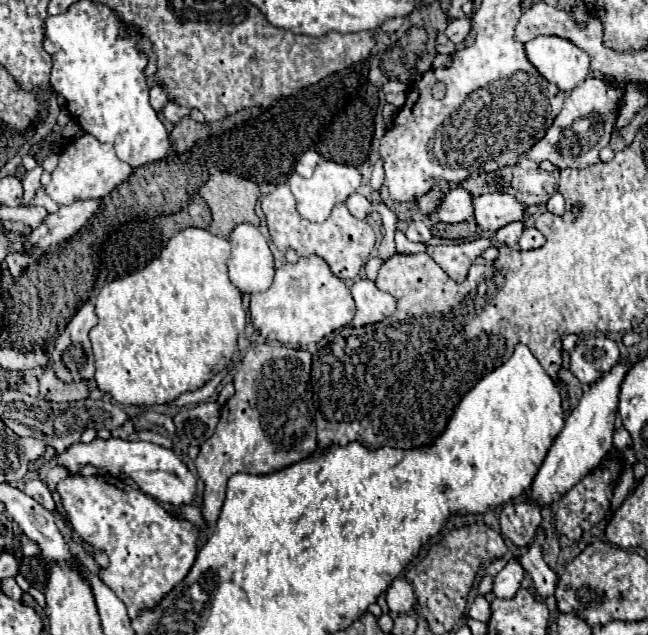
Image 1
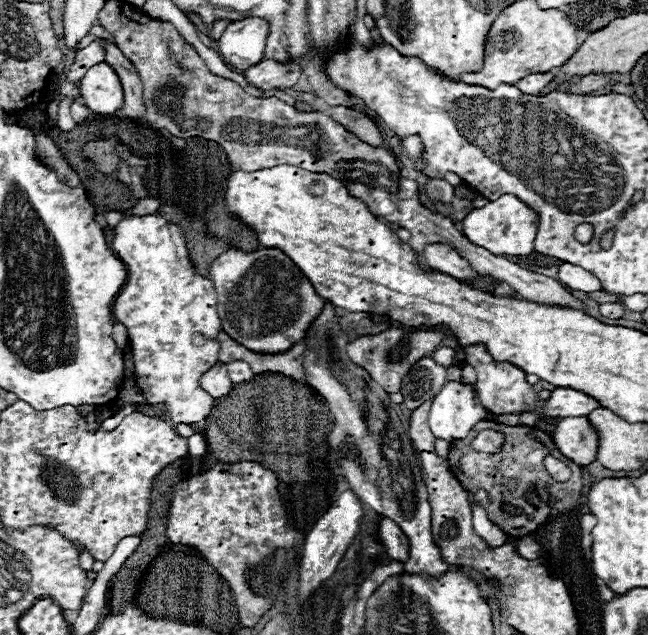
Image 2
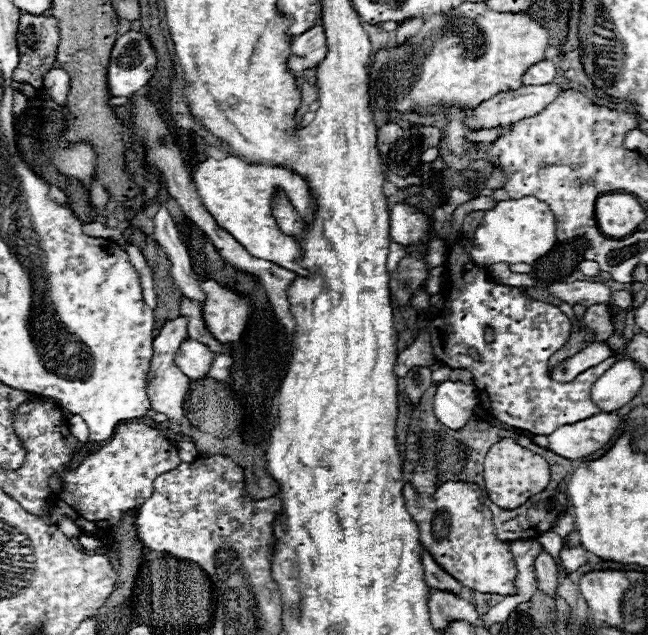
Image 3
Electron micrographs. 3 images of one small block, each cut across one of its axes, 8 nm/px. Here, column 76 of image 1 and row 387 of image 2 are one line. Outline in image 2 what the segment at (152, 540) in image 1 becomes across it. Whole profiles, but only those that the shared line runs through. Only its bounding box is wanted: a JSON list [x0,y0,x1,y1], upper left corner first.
[464,344,562,424]

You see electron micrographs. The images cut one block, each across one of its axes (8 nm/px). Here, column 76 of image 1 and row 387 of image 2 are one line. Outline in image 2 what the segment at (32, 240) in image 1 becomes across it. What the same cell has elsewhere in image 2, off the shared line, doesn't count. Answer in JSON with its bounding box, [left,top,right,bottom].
[200,362,232,398]

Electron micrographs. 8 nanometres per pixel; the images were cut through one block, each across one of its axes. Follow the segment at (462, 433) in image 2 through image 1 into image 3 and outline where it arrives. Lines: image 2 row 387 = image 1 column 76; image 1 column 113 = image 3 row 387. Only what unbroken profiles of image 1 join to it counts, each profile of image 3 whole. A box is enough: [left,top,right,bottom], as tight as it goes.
[434,382,478,430]

